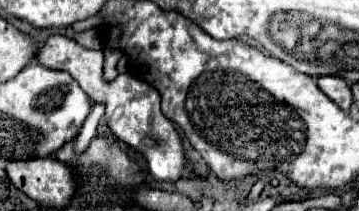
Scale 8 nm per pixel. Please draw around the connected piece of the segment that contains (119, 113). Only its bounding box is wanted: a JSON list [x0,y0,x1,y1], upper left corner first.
[36,34,192,182]

